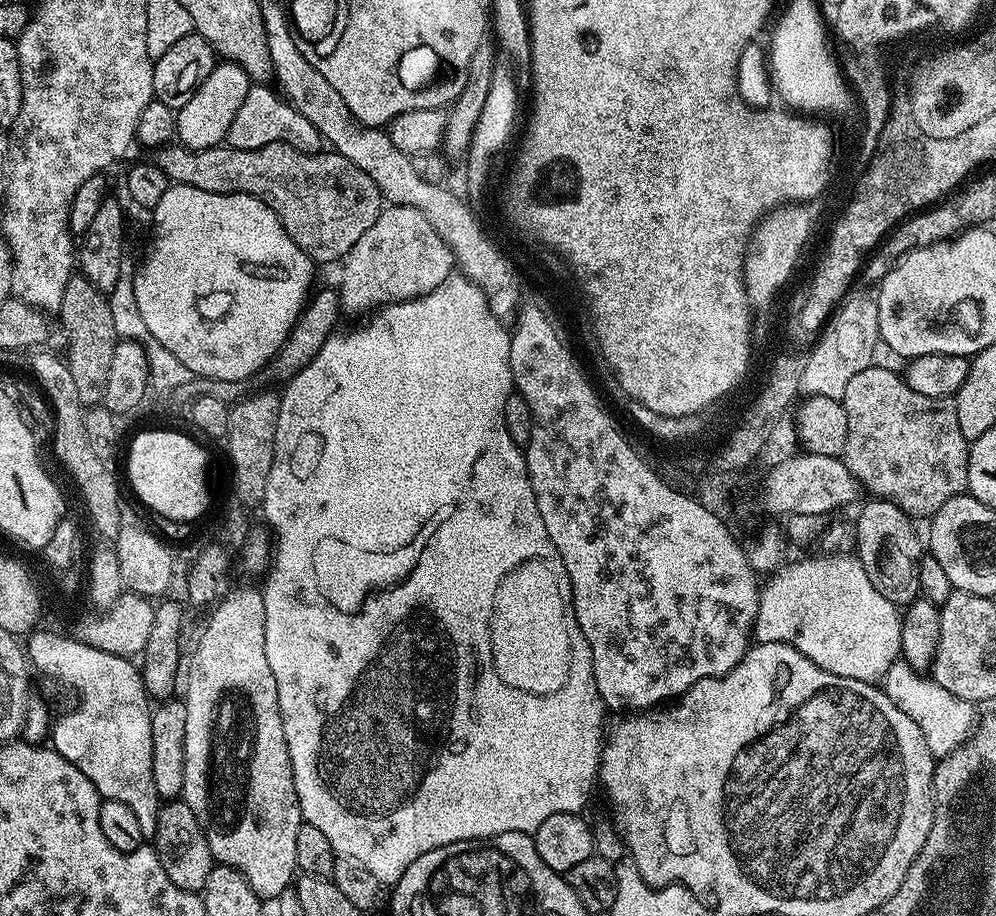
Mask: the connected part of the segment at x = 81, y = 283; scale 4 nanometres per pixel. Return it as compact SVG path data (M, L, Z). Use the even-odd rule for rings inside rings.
M73 274L62 294L59 316L68 334L66 363L71 377L74 378L81 402L85 406L99 405L104 399L106 382L110 378L110 361L114 358L114 346L118 339L108 296L99 292L83 274Z

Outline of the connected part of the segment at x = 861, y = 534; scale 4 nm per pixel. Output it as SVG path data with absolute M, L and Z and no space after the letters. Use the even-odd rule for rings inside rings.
M872 498L869 501L861 508L856 518L855 553L870 582L874 582L874 590L878 590L878 594L882 594L882 598L892 604L907 606L920 596L918 566L922 555L921 537L919 540L908 514L891 500Z

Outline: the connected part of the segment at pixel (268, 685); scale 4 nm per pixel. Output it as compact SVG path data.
M259 587L240 588L223 597L211 609L212 617L192 652L192 661L187 661L186 676L188 672L188 689L182 693L182 699L186 706L186 782L182 799L194 810L194 818L202 826L206 834L206 842L212 851L212 858L216 864L225 864L234 870L238 870L250 882L250 886L261 898L277 898L293 883L298 869L294 858L294 837L298 835L298 826L302 823L298 794L294 790L294 778L290 766L290 750L286 746L286 734L282 730L282 718L278 706L278 686L274 682L274 674L270 674L270 662L266 662L266 606L264 605L264 593Z

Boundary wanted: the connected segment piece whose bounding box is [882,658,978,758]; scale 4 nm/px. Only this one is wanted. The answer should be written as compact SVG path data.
M902 658L888 667L882 677L884 693L892 702L922 730L926 742L930 746L933 757L949 756L955 748L963 744L972 734L978 720L978 712L970 701L963 701L949 691L944 690L931 677L923 676L909 666Z

